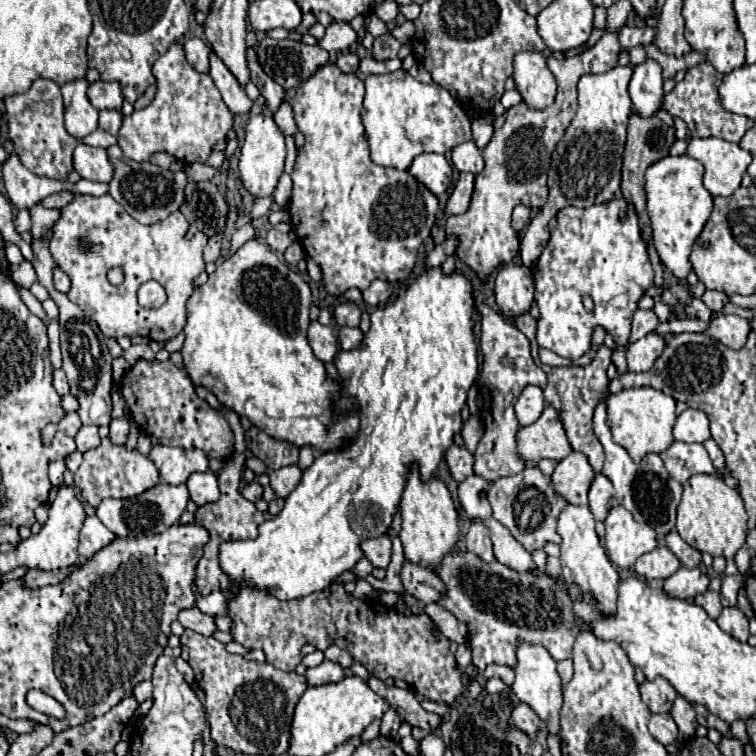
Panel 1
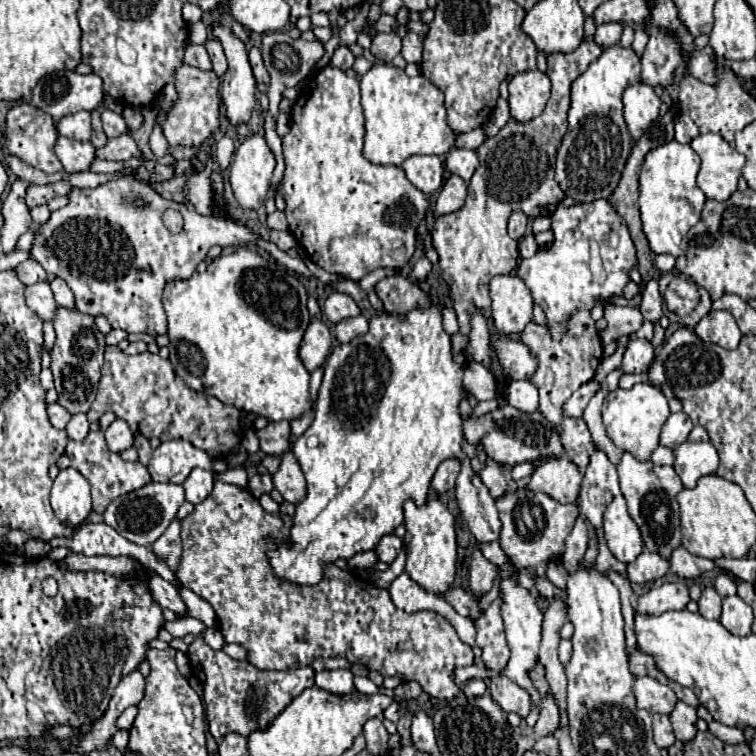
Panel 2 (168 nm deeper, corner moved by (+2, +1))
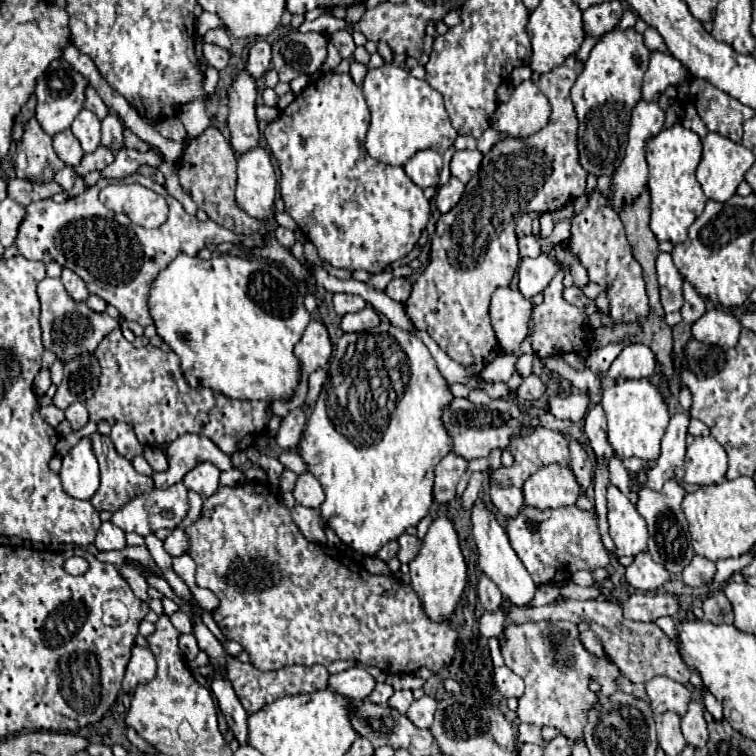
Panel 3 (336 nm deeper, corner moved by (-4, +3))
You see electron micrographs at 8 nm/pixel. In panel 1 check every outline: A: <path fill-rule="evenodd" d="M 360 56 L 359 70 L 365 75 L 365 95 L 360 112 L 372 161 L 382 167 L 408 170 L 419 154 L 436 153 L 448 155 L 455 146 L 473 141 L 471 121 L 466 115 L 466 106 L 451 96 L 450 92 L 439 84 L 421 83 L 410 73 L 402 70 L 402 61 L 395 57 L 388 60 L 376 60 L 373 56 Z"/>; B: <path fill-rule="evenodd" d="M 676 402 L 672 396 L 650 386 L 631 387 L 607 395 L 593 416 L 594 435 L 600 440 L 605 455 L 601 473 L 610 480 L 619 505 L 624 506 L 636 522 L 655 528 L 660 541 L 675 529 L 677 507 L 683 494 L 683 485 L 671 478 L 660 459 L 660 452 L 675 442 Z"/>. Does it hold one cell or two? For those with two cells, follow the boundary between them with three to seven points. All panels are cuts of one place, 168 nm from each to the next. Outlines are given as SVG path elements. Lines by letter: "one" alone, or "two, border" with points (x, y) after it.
A: two, border (401, 69), (388, 73), (371, 74), (367, 77)
B: two, border (605, 403), (607, 426), (612, 438), (634, 460), (648, 452), (659, 455)

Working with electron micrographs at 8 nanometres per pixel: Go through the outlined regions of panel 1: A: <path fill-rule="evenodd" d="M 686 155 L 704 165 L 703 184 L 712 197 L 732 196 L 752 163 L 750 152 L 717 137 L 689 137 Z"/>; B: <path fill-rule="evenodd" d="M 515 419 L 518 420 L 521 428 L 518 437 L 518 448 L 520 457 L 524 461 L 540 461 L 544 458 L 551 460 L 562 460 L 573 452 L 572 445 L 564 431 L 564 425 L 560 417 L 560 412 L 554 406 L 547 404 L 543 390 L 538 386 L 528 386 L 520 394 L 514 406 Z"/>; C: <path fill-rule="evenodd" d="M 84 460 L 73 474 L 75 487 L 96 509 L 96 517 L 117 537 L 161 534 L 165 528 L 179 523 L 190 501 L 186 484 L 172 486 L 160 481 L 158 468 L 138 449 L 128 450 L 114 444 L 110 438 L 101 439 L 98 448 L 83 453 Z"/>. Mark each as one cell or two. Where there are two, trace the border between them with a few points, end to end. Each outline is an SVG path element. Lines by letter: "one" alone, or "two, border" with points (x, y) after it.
A: one
B: two, border (547, 404), (532, 423), (521, 426)
C: two, border (160, 482), (138, 495), (124, 498), (105, 498), (95, 508)

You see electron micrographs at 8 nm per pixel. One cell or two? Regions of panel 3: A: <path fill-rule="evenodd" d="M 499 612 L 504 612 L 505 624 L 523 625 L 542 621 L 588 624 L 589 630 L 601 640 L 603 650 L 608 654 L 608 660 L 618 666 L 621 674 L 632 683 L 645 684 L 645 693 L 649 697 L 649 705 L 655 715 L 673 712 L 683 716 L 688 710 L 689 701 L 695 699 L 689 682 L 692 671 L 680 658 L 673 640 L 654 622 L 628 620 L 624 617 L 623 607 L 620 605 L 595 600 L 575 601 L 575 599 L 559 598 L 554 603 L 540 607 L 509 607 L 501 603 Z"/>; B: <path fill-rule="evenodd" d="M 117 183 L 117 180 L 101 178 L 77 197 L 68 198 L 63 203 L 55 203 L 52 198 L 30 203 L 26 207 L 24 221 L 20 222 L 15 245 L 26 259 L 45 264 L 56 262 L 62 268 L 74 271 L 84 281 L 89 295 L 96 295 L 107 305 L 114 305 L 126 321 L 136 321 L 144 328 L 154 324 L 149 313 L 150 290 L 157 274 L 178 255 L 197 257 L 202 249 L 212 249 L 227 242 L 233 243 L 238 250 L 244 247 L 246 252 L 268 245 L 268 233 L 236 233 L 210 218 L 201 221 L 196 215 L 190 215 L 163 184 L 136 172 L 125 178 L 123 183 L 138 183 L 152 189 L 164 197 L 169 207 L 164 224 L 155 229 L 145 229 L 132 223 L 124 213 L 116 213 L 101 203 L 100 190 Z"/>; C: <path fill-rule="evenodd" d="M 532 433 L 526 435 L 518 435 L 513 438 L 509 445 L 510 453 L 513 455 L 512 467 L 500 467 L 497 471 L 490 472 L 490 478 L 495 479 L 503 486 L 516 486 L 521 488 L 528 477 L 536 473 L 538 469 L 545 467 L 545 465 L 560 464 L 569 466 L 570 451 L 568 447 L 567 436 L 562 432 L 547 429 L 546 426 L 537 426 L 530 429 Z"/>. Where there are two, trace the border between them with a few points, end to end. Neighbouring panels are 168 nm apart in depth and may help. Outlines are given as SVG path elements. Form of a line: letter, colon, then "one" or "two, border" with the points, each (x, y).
A: two, border (644, 683), (653, 676), (664, 675), (689, 687)
B: one
C: one

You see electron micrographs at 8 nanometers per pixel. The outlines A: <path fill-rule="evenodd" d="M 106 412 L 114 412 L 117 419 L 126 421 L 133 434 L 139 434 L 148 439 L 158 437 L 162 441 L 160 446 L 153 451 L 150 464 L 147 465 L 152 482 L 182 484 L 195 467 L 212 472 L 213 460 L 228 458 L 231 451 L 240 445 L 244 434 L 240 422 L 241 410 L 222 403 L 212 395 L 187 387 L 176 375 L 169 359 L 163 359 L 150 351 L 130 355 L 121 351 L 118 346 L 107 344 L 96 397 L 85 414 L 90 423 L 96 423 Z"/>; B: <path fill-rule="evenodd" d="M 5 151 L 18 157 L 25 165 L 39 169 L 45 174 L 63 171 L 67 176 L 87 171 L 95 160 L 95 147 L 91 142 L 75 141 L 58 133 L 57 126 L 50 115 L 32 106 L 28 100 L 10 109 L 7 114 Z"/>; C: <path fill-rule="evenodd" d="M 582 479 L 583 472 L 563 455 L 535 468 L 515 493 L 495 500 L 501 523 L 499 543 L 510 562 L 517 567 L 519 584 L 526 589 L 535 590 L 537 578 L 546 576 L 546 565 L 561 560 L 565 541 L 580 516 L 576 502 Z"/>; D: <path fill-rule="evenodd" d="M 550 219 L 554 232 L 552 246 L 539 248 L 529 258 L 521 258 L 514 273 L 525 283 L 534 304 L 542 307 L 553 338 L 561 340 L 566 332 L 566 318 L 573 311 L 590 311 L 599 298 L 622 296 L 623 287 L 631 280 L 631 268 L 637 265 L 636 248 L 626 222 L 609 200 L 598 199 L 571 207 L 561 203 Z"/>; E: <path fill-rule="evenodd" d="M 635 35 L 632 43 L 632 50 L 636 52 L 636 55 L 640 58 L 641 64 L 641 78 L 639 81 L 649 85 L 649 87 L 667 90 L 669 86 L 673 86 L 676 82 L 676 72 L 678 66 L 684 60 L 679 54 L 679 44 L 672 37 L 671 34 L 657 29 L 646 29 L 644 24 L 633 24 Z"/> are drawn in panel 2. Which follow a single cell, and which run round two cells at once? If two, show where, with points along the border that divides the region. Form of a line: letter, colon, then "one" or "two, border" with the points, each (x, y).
A: two, border (162, 442), (178, 437), (184, 438), (195, 446), (202, 448), (213, 459)
B: two, border (58, 133), (53, 153), (63, 169)
C: two, border (522, 484), (533, 492), (541, 491), (559, 502), (575, 503)
D: one
E: two, border (647, 29), (648, 39), (640, 58)

